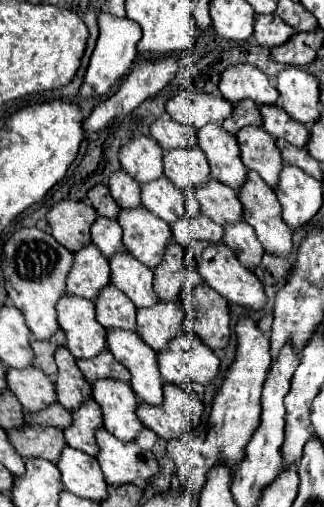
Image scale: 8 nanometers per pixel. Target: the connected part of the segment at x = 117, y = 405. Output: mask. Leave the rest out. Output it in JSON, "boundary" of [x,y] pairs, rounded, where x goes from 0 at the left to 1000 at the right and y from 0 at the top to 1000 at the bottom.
{"boundary":[[[296,748],[284,755],[284,787],[315,807],[327,850],[377,870],[407,870],[444,842],[420,822],[426,787],[389,751]]]}

